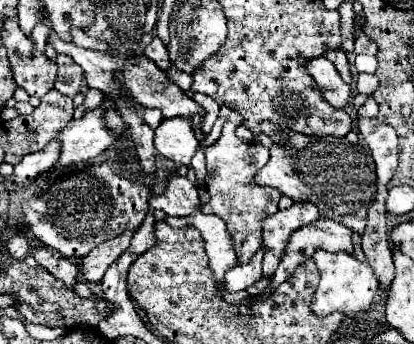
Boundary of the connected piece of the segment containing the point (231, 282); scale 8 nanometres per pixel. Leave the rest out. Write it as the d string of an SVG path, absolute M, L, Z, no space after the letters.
M262 246L254 258L250 258L250 262L246 264L240 264L236 268L232 268L230 272L226 272L226 288L230 292L240 292L240 290L246 290L248 286L252 286L256 280L262 278L262 258L264 258L264 252L266 248Z

